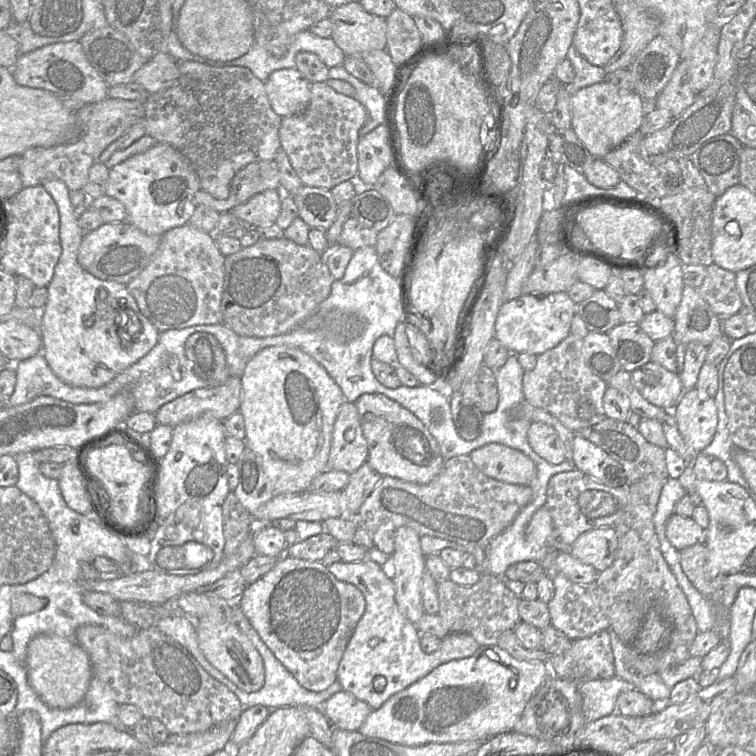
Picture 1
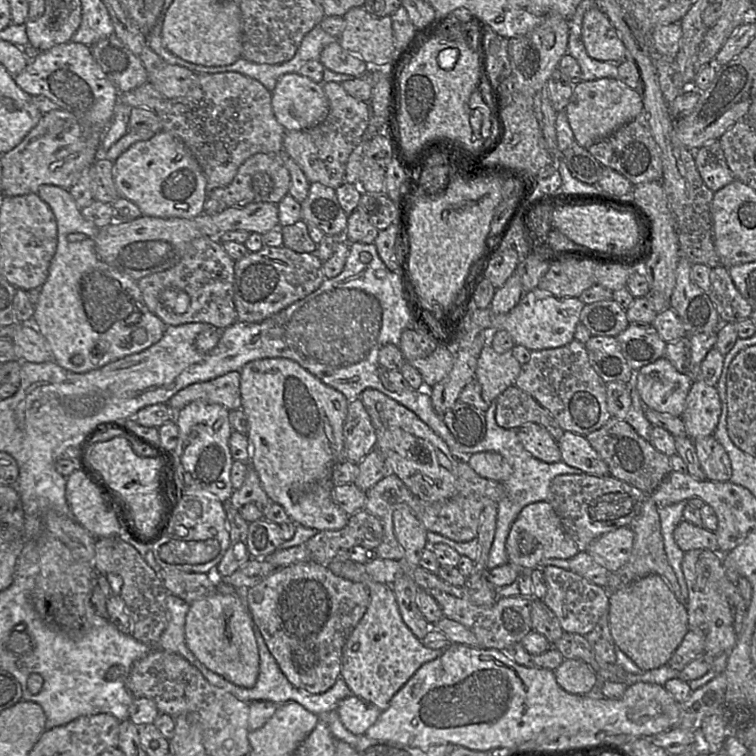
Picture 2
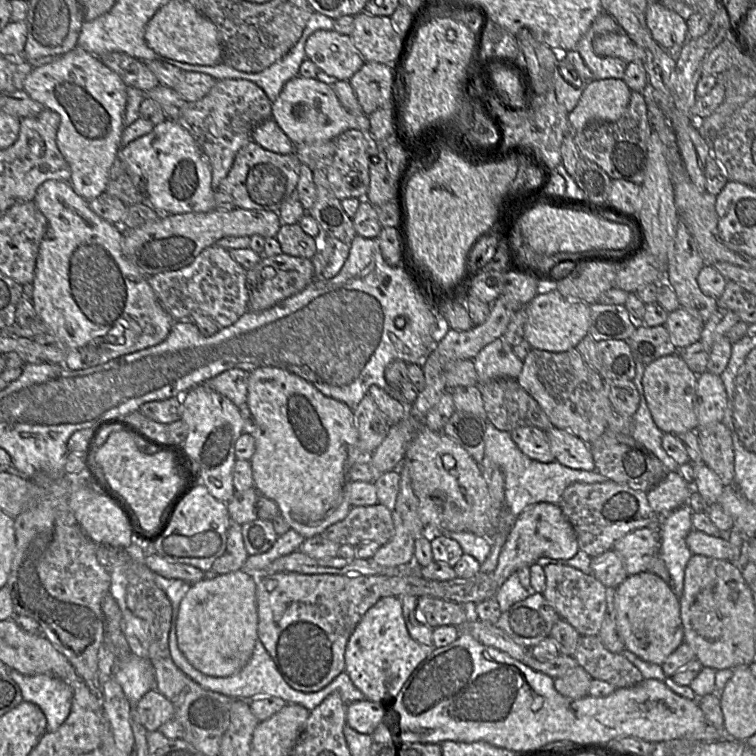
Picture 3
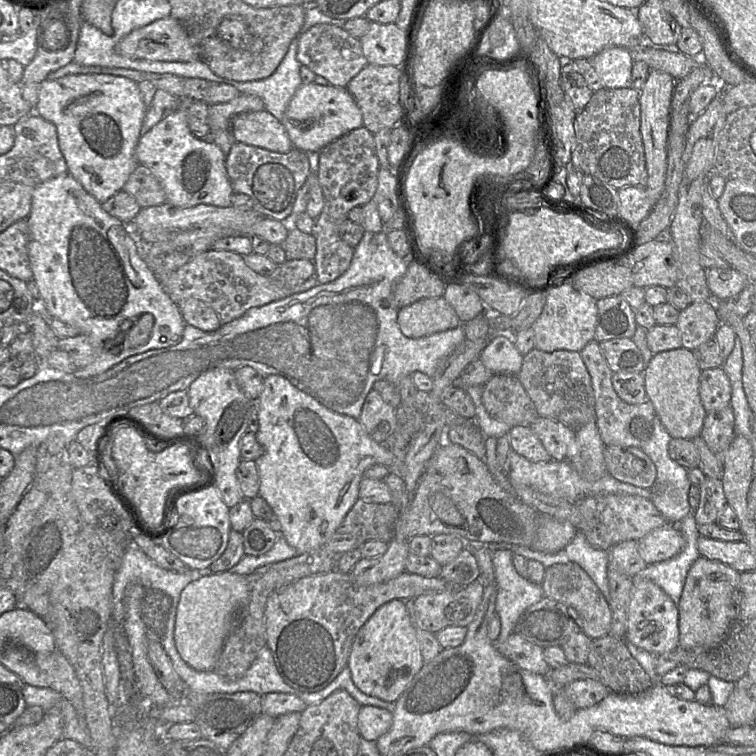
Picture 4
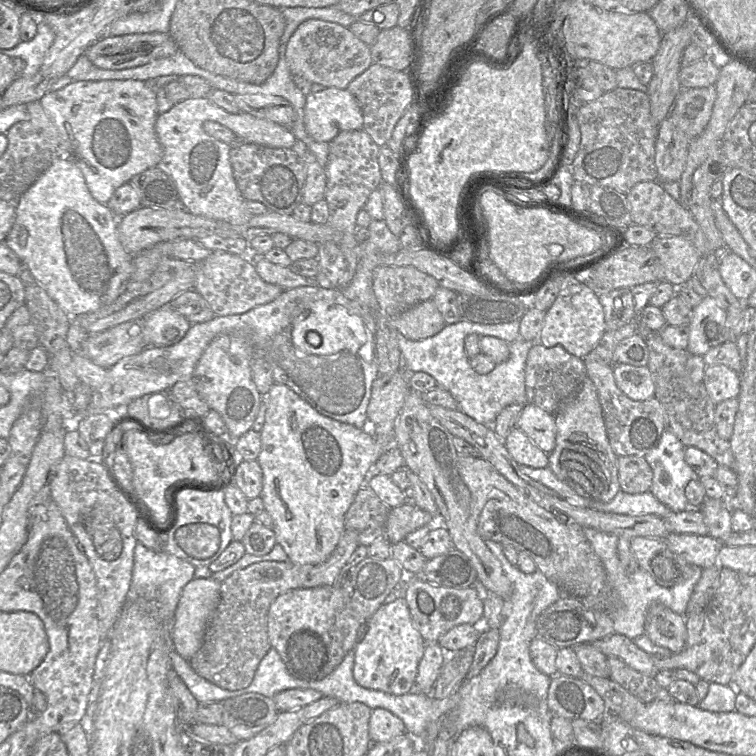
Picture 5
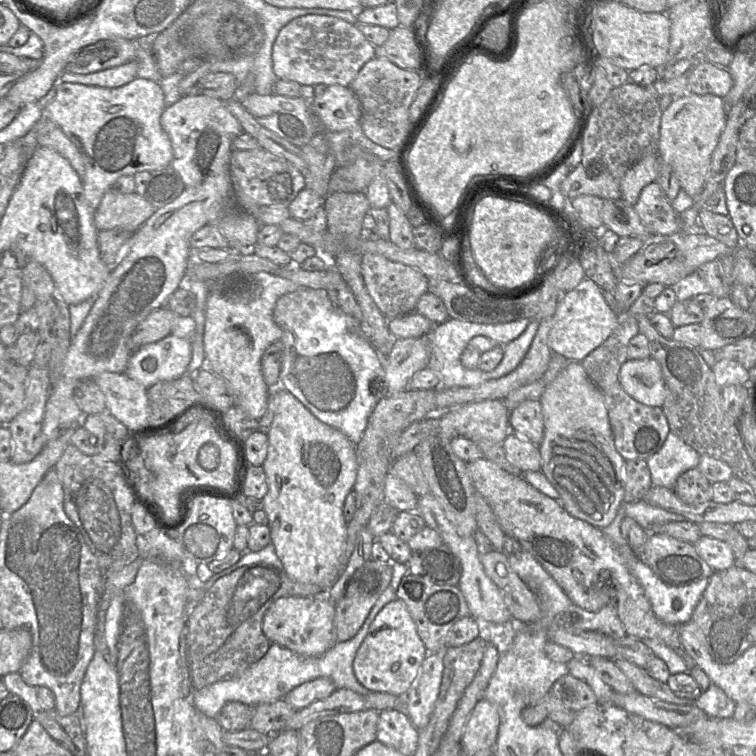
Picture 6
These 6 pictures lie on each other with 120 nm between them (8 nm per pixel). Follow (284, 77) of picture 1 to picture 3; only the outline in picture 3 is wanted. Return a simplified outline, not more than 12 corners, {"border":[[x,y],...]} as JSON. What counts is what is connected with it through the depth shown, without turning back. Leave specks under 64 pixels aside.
{"border":[[293,77],[272,118],[294,145],[370,131],[330,85]]}

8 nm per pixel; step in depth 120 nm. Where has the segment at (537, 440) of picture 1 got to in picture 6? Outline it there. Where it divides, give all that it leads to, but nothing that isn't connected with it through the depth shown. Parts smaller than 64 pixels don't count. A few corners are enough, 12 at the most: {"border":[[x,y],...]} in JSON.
{"border":[[511,431],[502,446],[522,473],[540,471],[540,450]]}

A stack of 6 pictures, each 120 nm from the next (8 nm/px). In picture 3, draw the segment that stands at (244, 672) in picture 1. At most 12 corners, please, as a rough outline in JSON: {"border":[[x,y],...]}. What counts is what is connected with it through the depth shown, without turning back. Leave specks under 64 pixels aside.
{"border":[[256,574],[190,586],[180,651],[229,677],[258,639]]}

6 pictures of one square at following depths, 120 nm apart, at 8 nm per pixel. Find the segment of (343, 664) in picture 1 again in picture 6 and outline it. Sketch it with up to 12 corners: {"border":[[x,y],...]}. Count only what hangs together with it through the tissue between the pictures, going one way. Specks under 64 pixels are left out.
{"border":[[405,602],[387,603],[357,650],[368,690],[404,697],[427,654]]}

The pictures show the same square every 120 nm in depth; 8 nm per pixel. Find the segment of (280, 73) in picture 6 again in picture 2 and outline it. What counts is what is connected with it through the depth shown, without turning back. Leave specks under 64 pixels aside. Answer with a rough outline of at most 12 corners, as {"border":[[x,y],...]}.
{"border":[[339,40],[327,45],[319,60],[340,74],[363,76],[371,70]]}

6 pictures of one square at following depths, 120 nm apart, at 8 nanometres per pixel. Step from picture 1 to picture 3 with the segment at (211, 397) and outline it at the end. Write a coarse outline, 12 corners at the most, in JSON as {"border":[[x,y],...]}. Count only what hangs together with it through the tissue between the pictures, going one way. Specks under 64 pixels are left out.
{"border":[[233,368],[203,384],[237,407],[247,404],[249,372]]}

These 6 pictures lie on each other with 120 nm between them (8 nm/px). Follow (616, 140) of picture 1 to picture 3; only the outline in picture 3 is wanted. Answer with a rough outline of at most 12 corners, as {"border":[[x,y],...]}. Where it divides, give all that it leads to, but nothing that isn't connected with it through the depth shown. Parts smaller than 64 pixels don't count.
{"border":[[623,79],[593,80],[568,113],[572,131],[617,121],[631,92]]}

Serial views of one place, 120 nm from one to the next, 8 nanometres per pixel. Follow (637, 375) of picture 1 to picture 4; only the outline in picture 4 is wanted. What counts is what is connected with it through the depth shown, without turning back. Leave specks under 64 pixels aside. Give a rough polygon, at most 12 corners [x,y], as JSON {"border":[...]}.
{"border":[[692,351],[655,354],[645,391],[672,438],[700,437],[707,412]]}

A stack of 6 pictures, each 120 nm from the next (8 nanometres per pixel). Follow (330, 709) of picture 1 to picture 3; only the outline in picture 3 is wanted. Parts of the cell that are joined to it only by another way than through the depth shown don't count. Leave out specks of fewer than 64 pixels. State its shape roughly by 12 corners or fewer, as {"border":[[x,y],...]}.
{"border":[[369,701],[347,705],[346,724],[372,735],[386,707]]}

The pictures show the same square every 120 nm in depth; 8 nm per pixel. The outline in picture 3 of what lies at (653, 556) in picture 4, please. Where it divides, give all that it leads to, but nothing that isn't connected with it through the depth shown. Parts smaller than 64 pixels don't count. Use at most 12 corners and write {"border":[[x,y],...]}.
{"border":[[645,527],[617,539],[612,549],[628,576],[647,571],[659,553],[659,529]]}

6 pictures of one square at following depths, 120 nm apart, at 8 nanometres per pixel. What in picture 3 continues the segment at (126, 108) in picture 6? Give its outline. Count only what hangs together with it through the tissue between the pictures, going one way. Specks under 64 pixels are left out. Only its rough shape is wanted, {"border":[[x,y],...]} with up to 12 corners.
{"border":[[78,46],[23,90],[59,114],[70,185],[105,193],[126,84]]}

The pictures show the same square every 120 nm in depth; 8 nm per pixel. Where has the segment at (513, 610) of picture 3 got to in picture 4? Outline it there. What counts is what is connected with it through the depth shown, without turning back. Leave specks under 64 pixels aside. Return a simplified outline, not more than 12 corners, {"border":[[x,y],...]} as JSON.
{"border":[[544,596],[514,633],[542,648],[581,632],[575,609]]}

